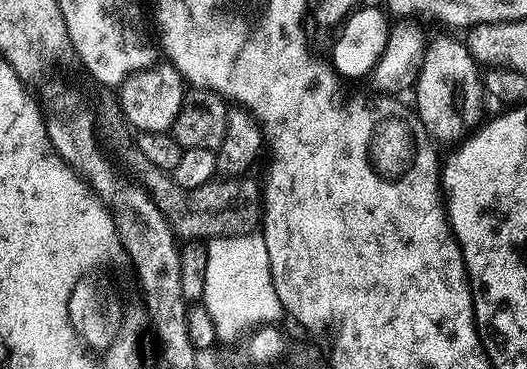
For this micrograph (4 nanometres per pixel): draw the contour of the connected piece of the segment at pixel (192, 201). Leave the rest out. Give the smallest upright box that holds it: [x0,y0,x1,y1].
[125,149,262,240]

